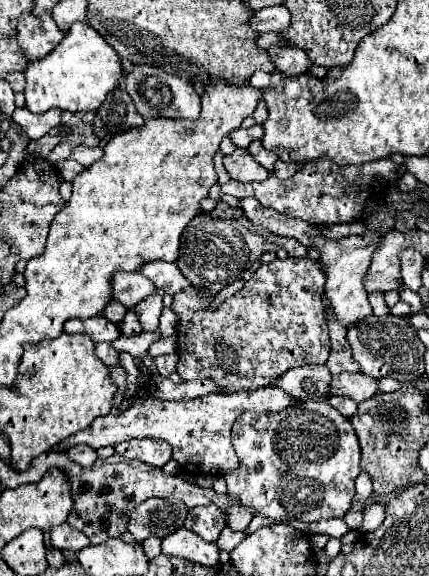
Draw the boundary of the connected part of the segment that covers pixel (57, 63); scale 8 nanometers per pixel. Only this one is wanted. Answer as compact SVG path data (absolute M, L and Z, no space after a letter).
M78 22L70 28L70 32L66 32L64 40L50 52L50 56L26 66L26 108L34 114L42 114L52 108L96 112L106 96L118 88L122 72L122 62L116 50L106 44L106 40L92 26Z

